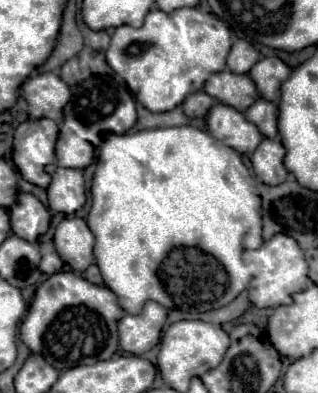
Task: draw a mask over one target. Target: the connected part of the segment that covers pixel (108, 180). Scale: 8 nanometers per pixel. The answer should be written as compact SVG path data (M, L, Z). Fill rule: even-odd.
M194 126L154 128L134 134L110 134L98 148L98 164L92 180L92 210L87 225L96 236L94 256L104 284L118 296L128 314L140 314L144 302L154 300L166 308L175 306L164 290L158 268L176 246L198 246L214 256L240 256L242 250L262 246L260 196L252 184L240 154L222 146L212 134Z

